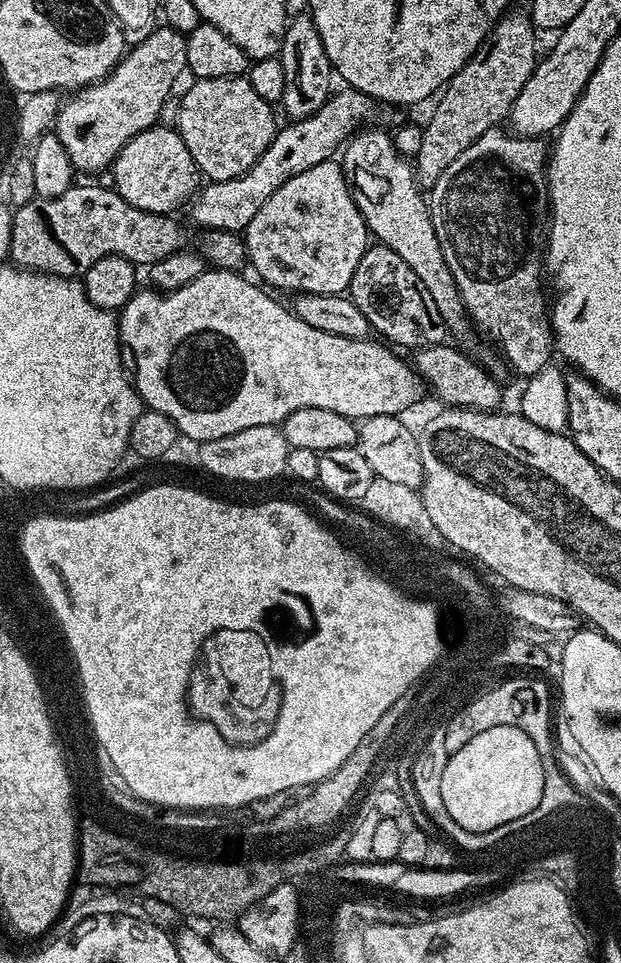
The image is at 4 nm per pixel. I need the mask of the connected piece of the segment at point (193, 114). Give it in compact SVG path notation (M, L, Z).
M247 75L196 80L178 102L178 109L182 141L186 142L191 157L209 181L238 178L250 170L278 131L273 105L258 98Z

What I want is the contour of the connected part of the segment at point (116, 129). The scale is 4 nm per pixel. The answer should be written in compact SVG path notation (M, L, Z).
M156 26L151 29L148 37L125 51L108 76L96 84L88 84L85 88L73 91L72 100L65 99L54 117L54 134L66 148L73 169L77 173L100 172L103 168L105 171L135 135L159 121L160 112L169 103L168 95L171 94L176 79L185 75L187 67L185 33L175 32L167 26Z

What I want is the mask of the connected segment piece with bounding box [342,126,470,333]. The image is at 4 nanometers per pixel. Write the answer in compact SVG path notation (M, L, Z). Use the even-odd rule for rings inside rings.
M371 127L357 132L342 149L344 176L348 179L354 202L369 233L375 239L377 236L383 247L394 250L394 254L398 254L398 258L402 258L402 262L422 278L422 286L430 290L430 298L434 298L434 306L438 306L438 314L442 314L445 329L449 333L464 332L470 328L468 314L458 294L454 274L450 274L450 266L446 266L446 258L434 230L432 211L428 209L428 200L416 179L415 167L400 155L387 131L379 132Z

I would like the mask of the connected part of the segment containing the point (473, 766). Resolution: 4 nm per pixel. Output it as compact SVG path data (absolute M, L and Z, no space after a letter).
M494 726L490 730L482 730L482 734L470 738L458 751L451 753L446 762L446 770L442 770L440 800L446 804L446 810L450 810L450 817L454 822L466 831L486 832L522 818L538 806L542 794L542 758L530 738L514 726Z

